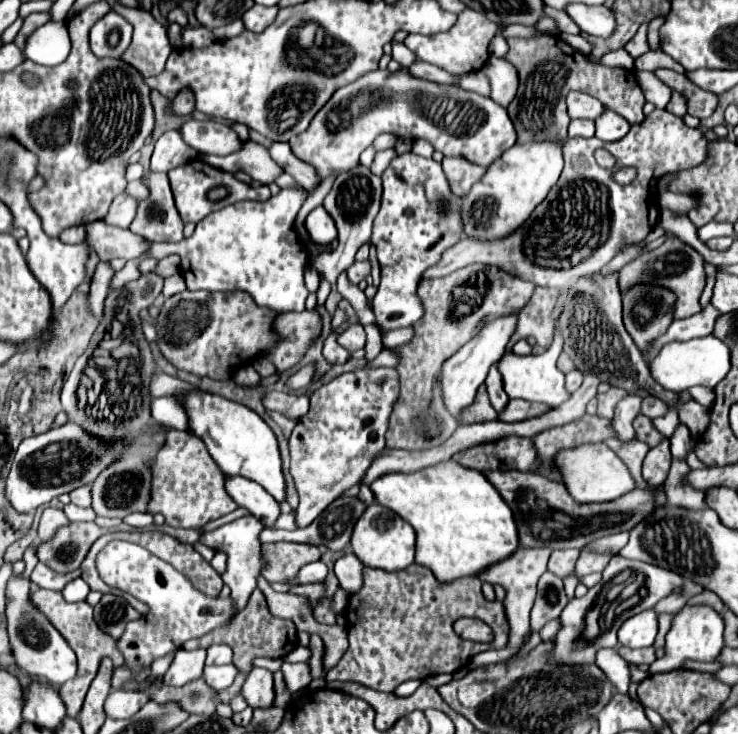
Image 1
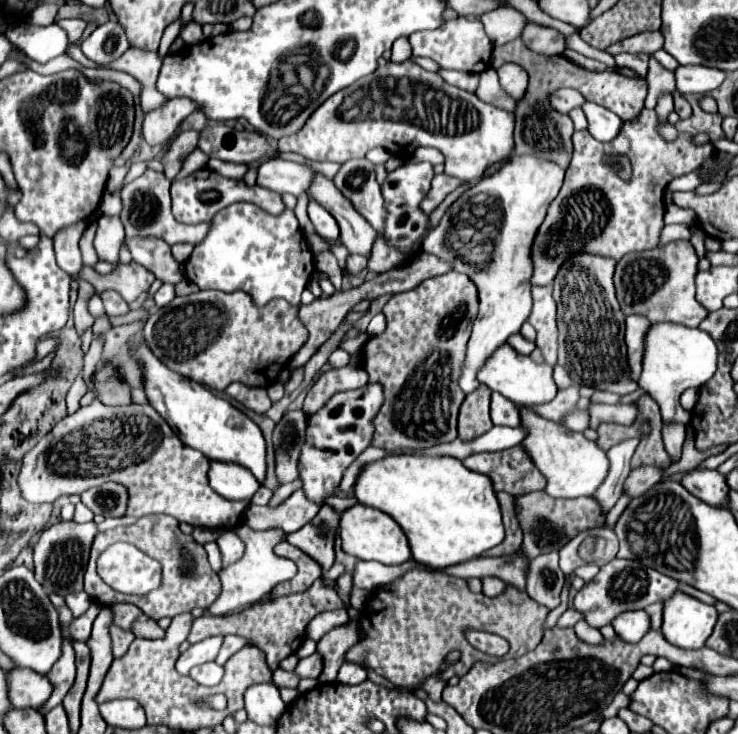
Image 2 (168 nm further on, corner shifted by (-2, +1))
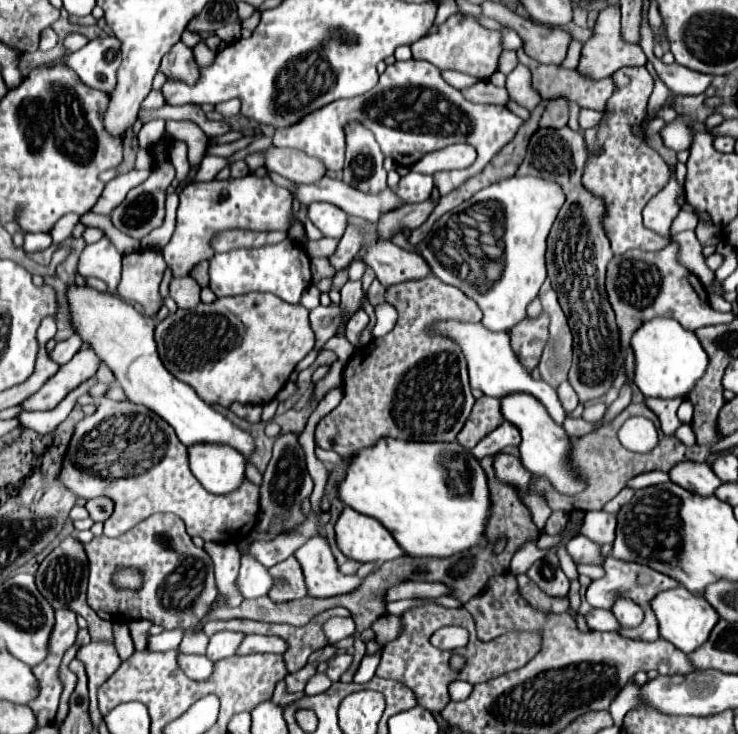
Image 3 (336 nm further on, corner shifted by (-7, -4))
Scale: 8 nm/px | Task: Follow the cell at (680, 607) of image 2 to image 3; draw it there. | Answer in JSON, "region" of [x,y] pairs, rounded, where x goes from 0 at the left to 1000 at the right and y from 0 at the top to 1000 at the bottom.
{"region":[[[924,797],[919,802],[905,802],[897,805],[897,811],[889,811],[889,816],[883,816],[883,830],[894,849],[894,868],[900,868],[913,881],[930,890],[943,887],[951,876],[957,876],[962,860],[976,843],[976,838],[967,832],[967,827],[962,827],[962,822],[951,811],[940,811],[930,805]]]}

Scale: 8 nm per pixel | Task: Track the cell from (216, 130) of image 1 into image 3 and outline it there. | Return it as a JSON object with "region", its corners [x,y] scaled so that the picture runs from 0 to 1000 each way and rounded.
{"region":[[[369,198],[358,203],[355,211],[363,233],[371,233],[401,249],[428,249],[442,238],[442,230],[431,217],[401,203],[377,203]]]}

